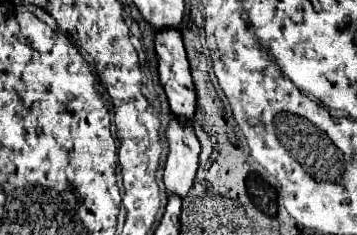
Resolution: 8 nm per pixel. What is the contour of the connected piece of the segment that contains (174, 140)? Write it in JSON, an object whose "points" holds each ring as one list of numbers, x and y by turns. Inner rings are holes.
{"points":[[170,115,166,141,168,141,168,159,164,167,164,185,168,193,184,197,194,185,194,175,198,171,200,143,192,131,190,121,180,123,176,115]]}

